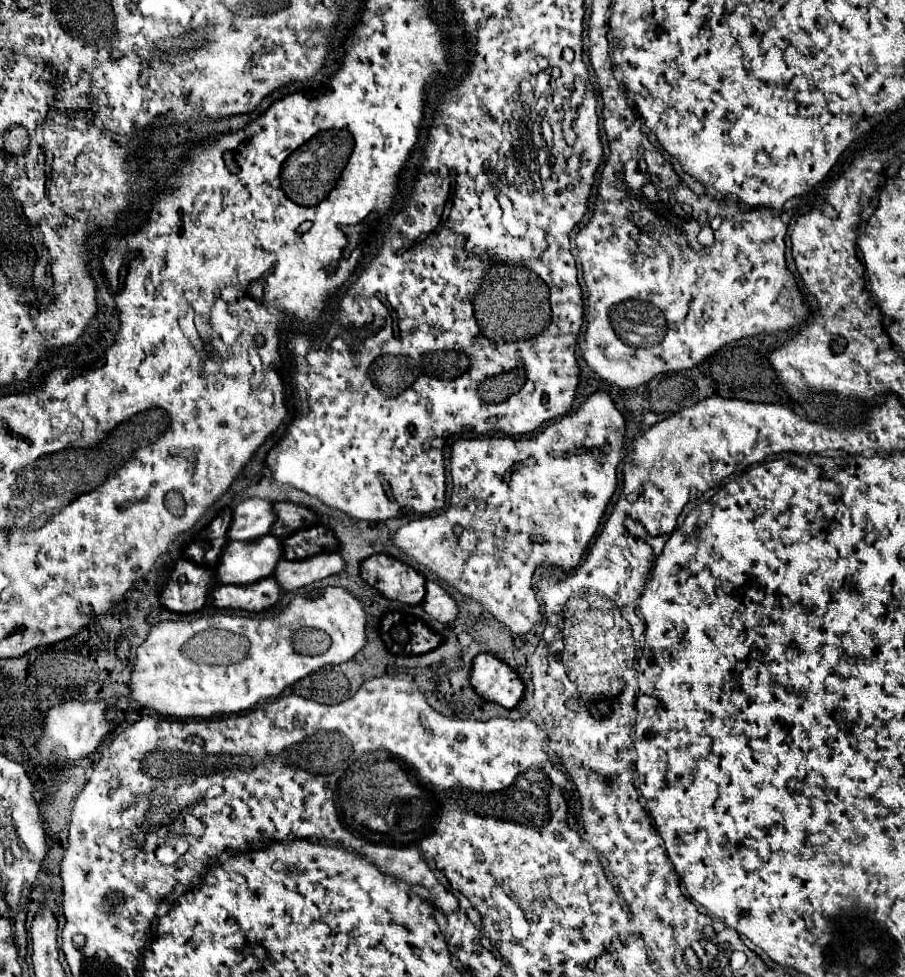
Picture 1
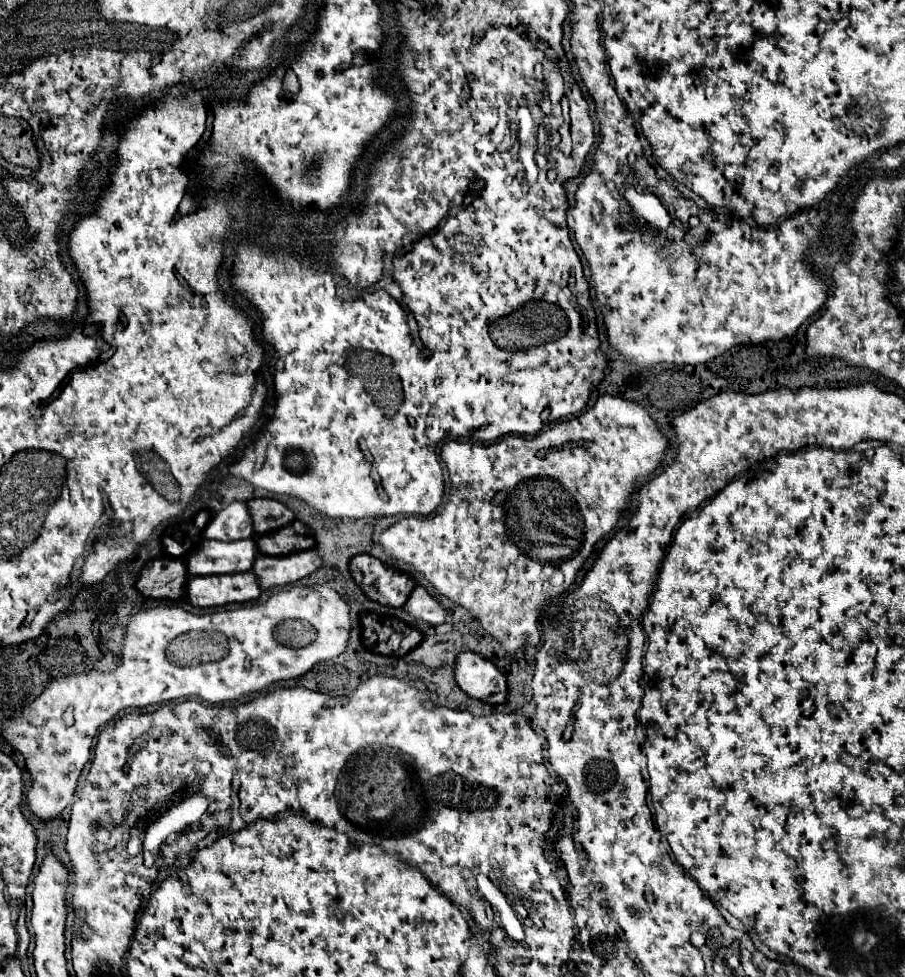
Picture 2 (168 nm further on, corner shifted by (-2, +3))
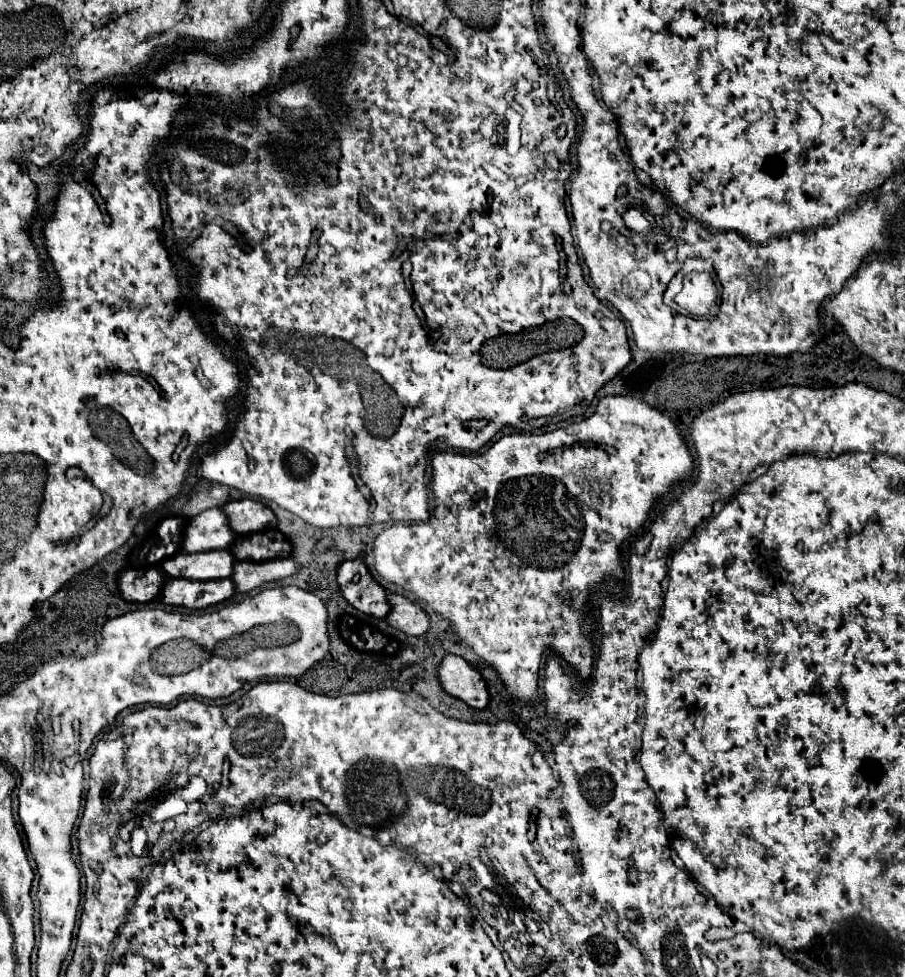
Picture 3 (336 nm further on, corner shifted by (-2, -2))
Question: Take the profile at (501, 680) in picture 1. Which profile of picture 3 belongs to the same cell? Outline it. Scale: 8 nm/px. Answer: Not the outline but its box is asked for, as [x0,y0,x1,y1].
[437,655,489,709]

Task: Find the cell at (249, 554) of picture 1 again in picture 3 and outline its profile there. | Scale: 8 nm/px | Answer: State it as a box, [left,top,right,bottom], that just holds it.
[161,549,235,581]

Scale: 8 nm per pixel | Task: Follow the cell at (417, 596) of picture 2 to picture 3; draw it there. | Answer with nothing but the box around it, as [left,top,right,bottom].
[385,593,429,637]

